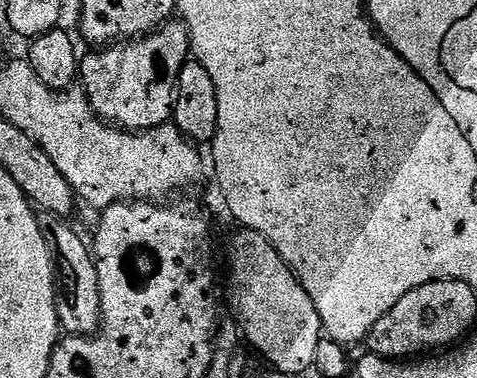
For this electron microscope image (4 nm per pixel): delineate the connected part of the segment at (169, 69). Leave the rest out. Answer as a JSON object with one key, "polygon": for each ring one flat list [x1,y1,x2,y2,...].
{"polygon":[[168,22,149,32,126,42,116,42,102,50,91,50,79,62,78,79,83,80,81,91,91,104,91,109,108,124,128,132,144,132,168,123,175,111,175,91,181,70,191,56,191,39,187,27,182,22]]}

